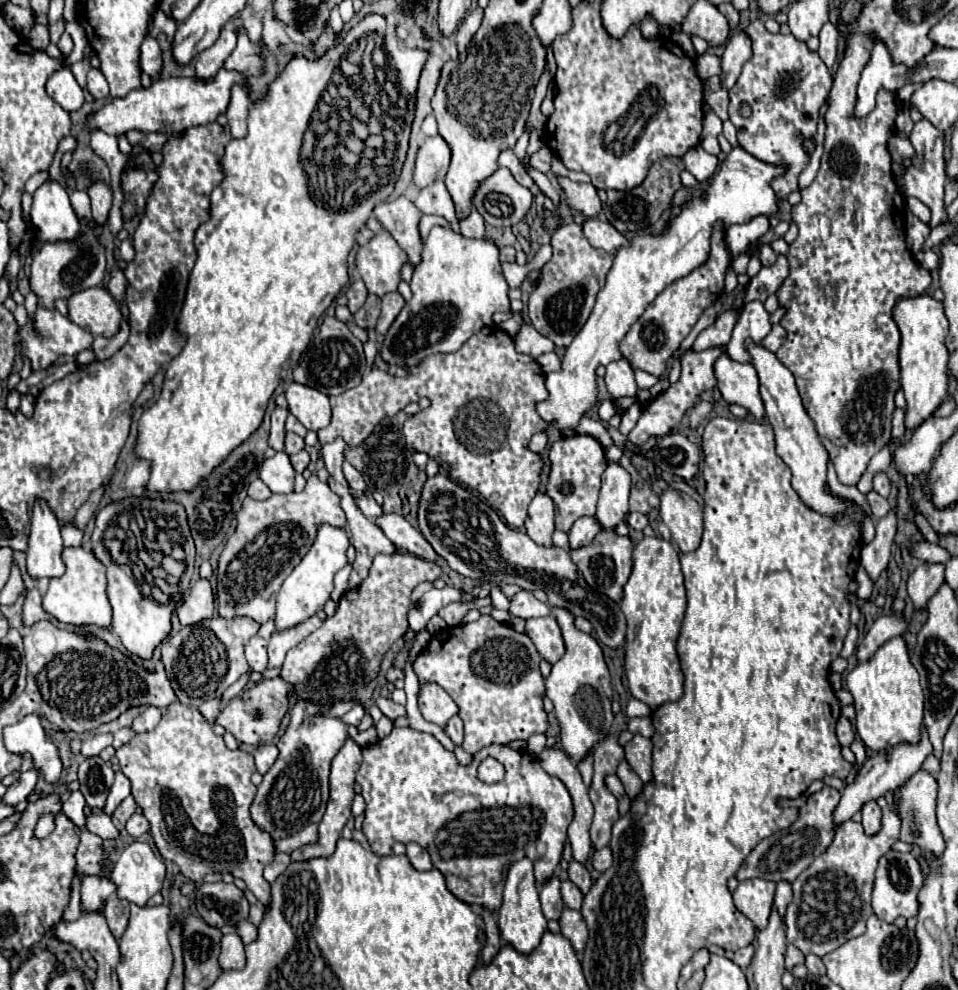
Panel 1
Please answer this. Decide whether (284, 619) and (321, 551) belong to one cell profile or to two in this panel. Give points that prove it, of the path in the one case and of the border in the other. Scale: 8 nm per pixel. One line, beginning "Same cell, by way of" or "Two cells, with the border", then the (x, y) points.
Same cell, by way of (286, 615), (316, 562)

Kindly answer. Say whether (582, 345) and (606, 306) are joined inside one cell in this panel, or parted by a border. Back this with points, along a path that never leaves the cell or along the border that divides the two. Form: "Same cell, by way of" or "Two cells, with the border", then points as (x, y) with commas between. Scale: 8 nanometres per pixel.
Same cell, by way of (605, 322)

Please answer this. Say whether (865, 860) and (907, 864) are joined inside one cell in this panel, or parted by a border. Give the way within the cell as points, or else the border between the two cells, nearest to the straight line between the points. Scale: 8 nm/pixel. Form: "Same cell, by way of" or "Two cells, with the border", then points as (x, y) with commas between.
Two cells, with the border (873, 914), (871, 899), (872, 890), (874, 887), (874, 876), (878, 867), (879, 859), (883, 857), (885, 853), (888, 853), (891, 850)

